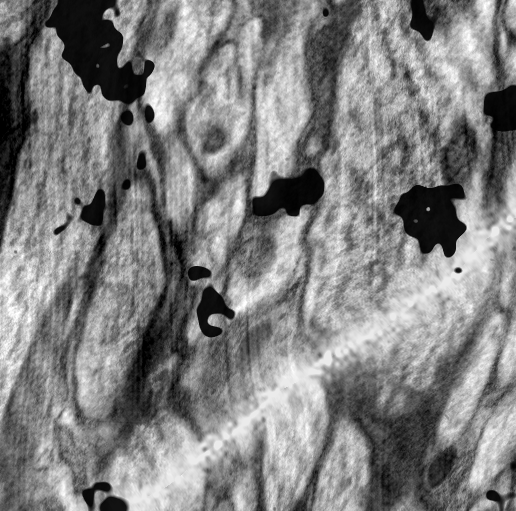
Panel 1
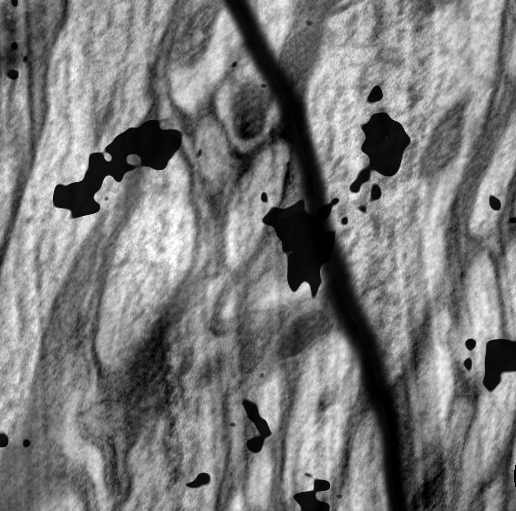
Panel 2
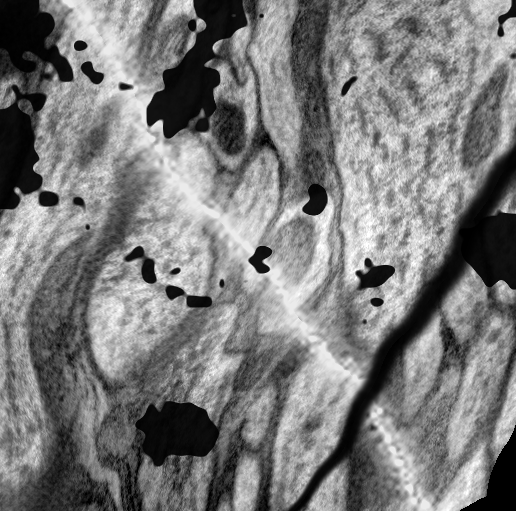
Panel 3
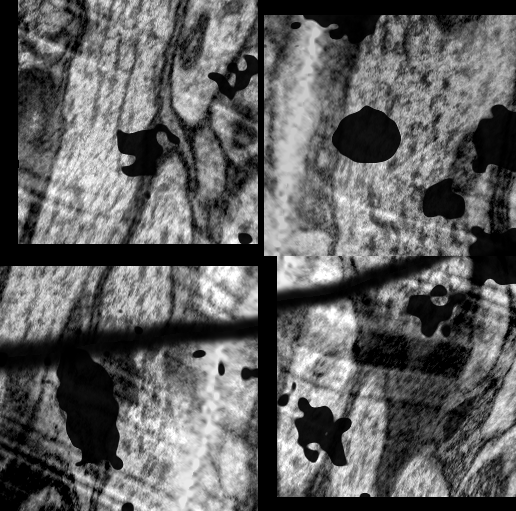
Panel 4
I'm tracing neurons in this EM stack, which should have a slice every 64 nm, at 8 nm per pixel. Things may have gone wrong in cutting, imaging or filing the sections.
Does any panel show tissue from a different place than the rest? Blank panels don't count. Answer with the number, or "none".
none

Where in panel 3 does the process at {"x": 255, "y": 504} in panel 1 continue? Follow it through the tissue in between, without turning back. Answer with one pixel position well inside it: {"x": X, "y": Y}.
{"x": 247, "y": 474}

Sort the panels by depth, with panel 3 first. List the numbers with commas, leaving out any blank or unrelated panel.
3, 2, 4, 1

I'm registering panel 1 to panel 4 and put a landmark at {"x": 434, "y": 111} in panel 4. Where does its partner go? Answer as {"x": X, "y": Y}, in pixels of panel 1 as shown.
{"x": 418, "y": 100}

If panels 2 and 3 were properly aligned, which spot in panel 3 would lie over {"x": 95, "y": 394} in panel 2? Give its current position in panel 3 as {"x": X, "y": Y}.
{"x": 107, "y": 412}

